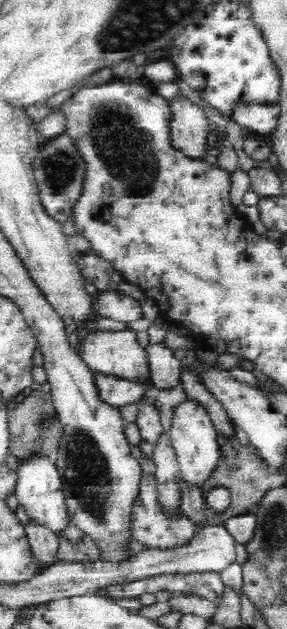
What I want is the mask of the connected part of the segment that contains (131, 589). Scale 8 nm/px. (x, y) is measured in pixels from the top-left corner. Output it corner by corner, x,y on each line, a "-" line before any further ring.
193,572
188,574
163,574
146,577
129,583
106,586
104,590
108,598
132,598
149,592
167,590
170,593
183,595
197,595
211,602
221,602
225,585
221,580
221,574
217,572

